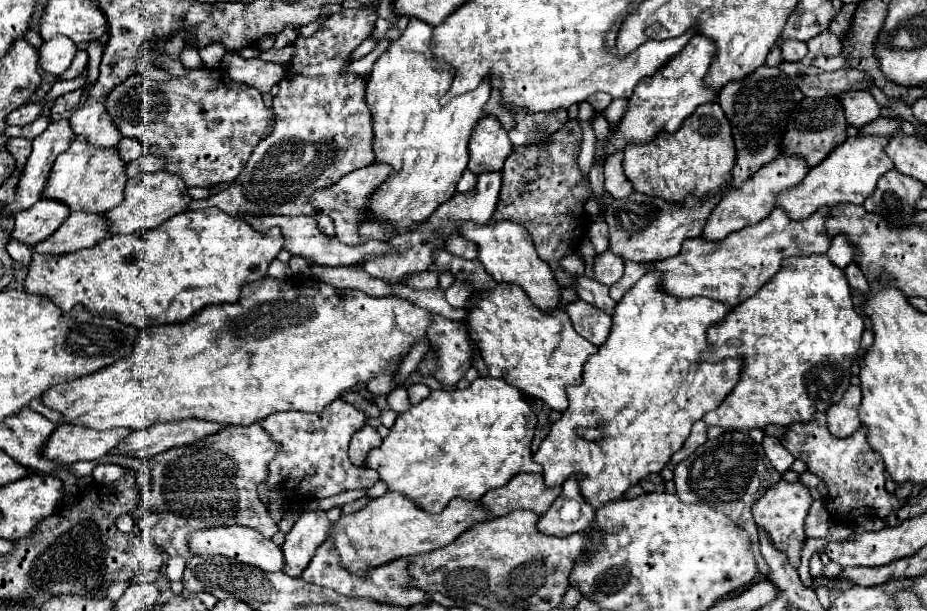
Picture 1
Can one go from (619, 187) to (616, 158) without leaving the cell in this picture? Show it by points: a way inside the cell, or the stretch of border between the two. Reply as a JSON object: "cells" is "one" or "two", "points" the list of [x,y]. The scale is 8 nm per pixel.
{"cells":"one","points":[[615,173]]}

